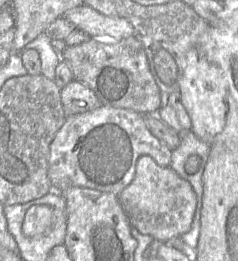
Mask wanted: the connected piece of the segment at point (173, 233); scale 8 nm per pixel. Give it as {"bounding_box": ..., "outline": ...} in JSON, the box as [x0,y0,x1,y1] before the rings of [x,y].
{"bounding_box":[118,156,197,242],"outline":[[[150,156],[138,158],[135,176],[119,193],[118,199],[131,226],[161,242],[180,237],[190,230],[197,204],[191,184],[169,166],[159,166]]]}

